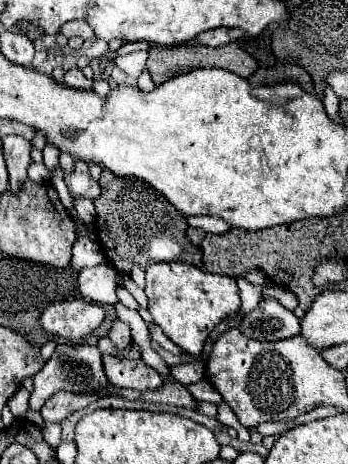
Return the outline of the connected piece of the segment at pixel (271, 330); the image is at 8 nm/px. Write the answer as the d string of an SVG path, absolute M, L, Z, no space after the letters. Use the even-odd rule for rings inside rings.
M261 301L241 321L241 331L257 341L281 341L299 335L299 319L277 301Z

